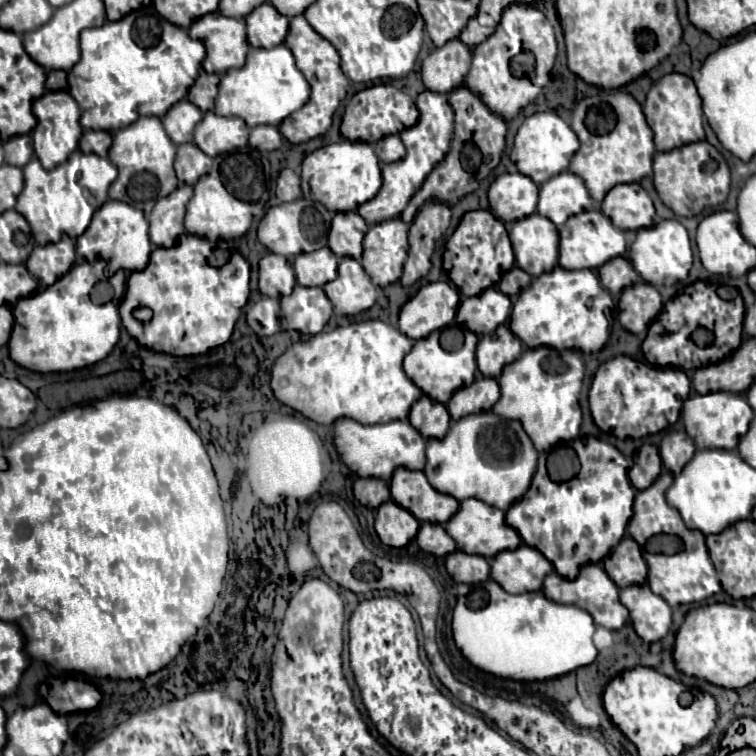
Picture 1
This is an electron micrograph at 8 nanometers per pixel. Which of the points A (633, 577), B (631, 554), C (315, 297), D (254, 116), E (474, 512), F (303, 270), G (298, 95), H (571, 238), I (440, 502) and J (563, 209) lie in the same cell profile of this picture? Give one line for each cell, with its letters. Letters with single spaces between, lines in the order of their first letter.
A B
C
D G
E
F
H
I
J

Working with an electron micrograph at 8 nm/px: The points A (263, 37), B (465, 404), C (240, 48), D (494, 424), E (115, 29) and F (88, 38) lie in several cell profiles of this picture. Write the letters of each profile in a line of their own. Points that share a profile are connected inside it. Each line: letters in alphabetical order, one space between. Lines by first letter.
A
B
C
D
E F

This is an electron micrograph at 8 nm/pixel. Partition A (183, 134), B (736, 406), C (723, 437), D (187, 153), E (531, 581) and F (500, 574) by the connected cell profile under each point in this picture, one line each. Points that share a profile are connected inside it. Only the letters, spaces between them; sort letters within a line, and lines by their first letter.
A
B C
D
E F

